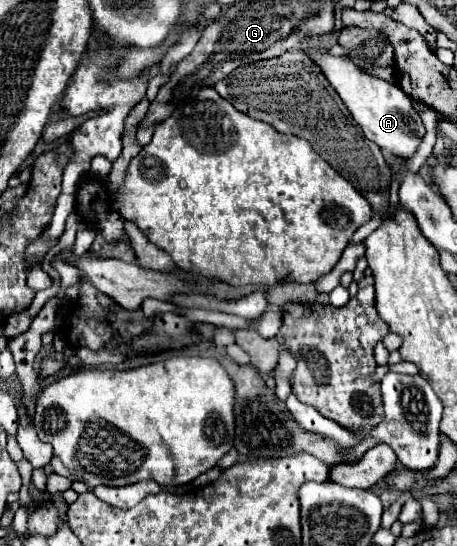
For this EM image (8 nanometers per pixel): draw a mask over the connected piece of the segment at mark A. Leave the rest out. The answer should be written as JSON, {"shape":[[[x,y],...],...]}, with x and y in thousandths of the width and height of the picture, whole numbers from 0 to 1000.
{"shape":[[[685,93],[681,108],[689,108],[689,115],[702,123],[702,130],[720,145],[720,152],[733,159],[733,167],[742,170],[742,178],[751,181],[751,189],[759,192],[759,200],[768,203],[772,218],[786,225],[803,255],[812,255],[838,277],[851,277],[856,284],[869,284],[869,288],[904,288],[912,280],[912,269],[921,262],[921,251],[917,251],[921,214],[904,200],[899,181],[877,167],[873,156],[790,134],[755,104],[729,104],[720,97]]]}

